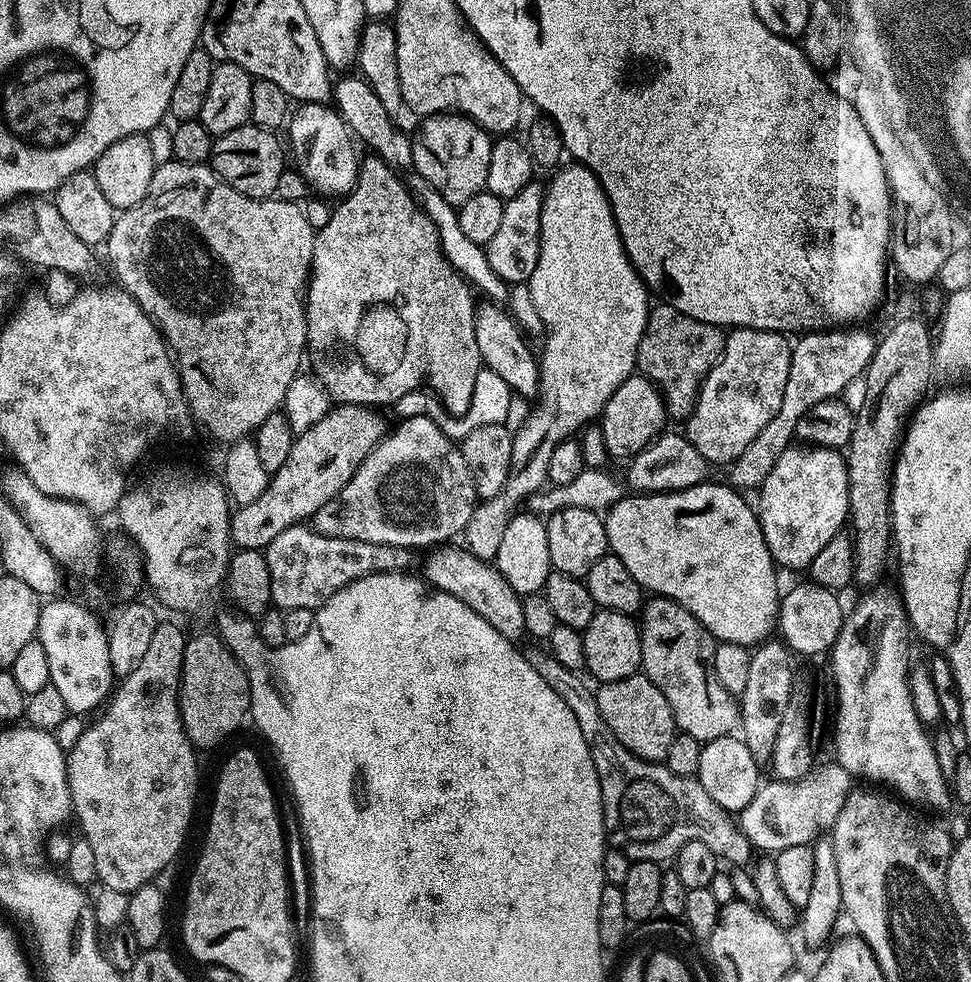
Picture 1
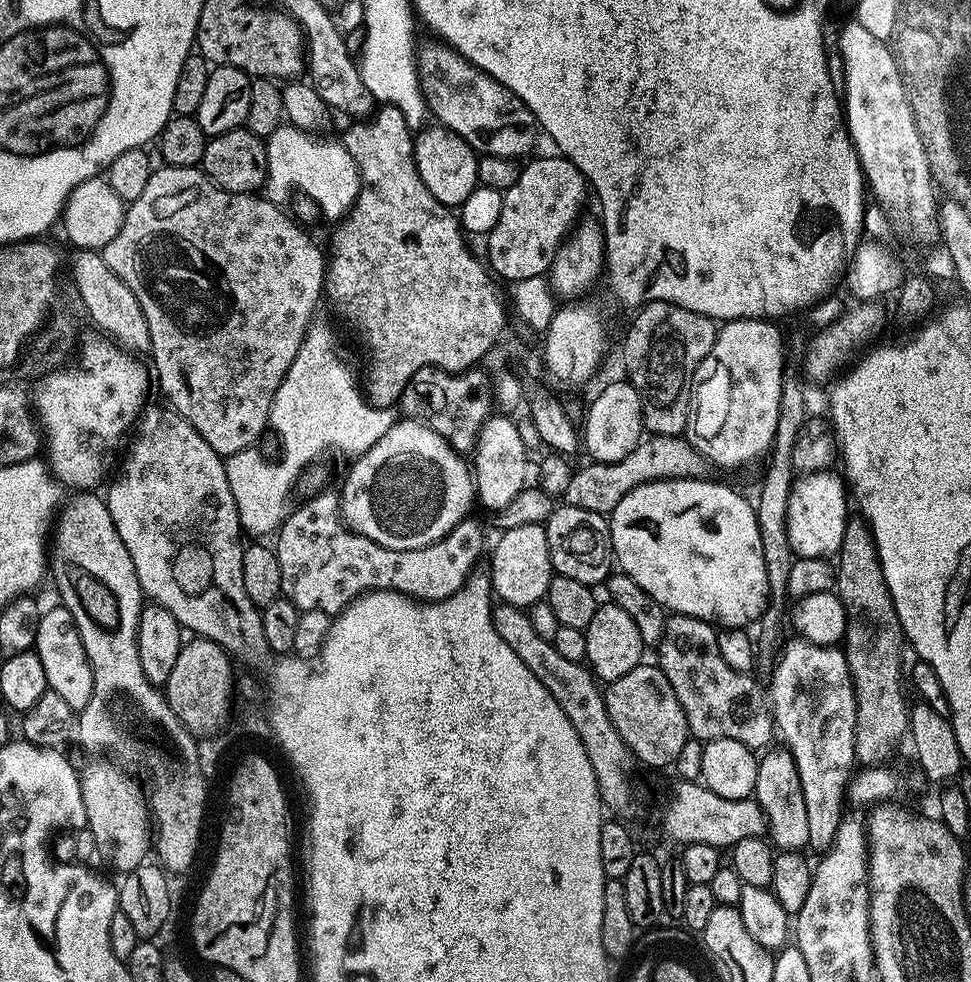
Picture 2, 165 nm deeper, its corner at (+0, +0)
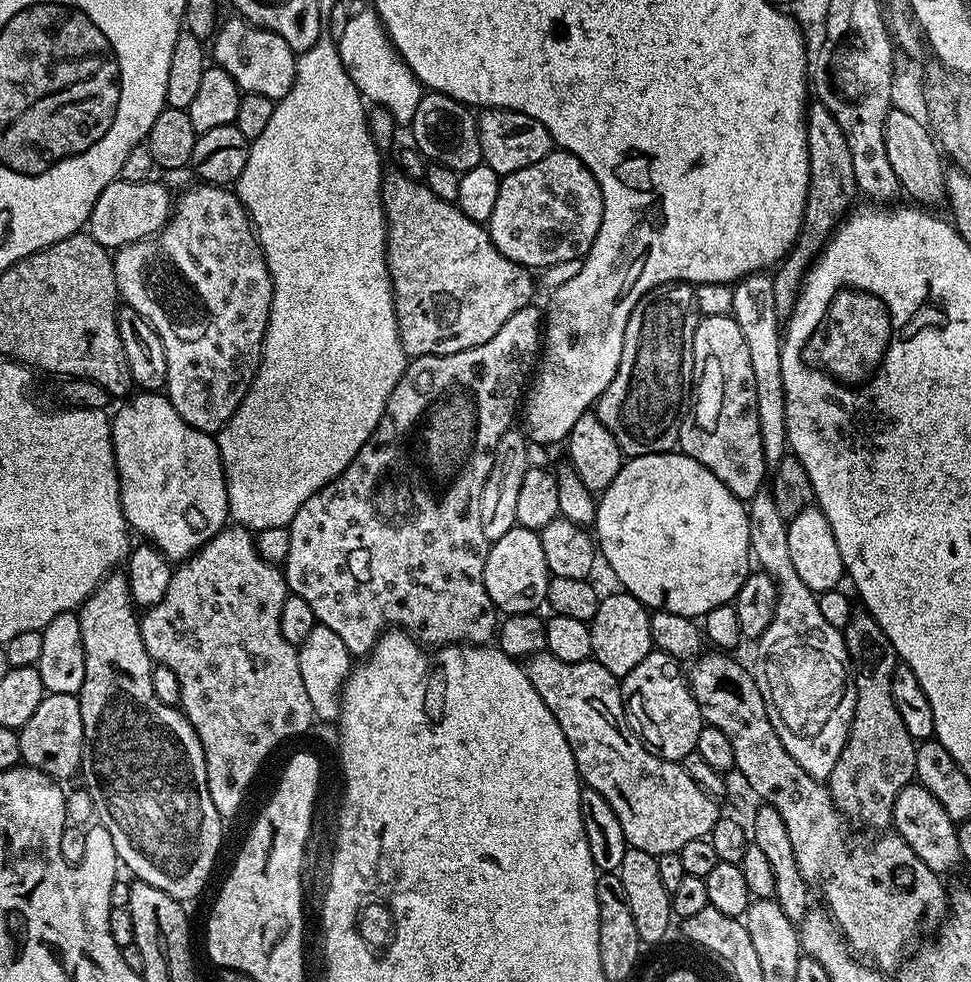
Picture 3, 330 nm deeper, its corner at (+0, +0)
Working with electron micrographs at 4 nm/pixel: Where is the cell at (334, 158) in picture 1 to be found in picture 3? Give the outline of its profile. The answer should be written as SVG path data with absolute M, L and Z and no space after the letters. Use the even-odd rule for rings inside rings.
M232 14L228 21L217 27L210 41L210 56L215 67L226 70L240 88L241 93L266 94L266 98L278 101L294 86L297 53L278 34L249 24L239 15Z

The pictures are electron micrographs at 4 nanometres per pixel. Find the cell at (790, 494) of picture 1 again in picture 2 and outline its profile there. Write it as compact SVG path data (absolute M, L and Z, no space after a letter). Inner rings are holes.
M825 470L823 472L815 472L809 476L803 476L793 483L790 490L790 498L786 506L788 537L790 538L790 546L793 553L805 560L835 557L842 546L842 538L850 519L850 513L848 513L848 506L844 502L844 496L846 500L845 485L839 480L838 476L836 478L831 476L832 474L831 471Z

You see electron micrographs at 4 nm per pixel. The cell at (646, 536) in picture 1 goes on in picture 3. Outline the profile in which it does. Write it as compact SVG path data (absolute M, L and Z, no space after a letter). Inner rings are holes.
M676 450L633 456L627 462L621 463L614 482L610 482L610 486L599 493L594 536L598 541L598 552L603 563L605 560L612 567L613 574L620 578L619 587L634 598L644 601L645 605L652 610L661 610L689 618L703 618L708 613L708 609L733 603L734 593L742 588L742 582L746 582L750 571L748 560L750 561L752 547L750 546L750 526L745 501L739 500L714 473L706 470L706 466L702 466L694 458Z

